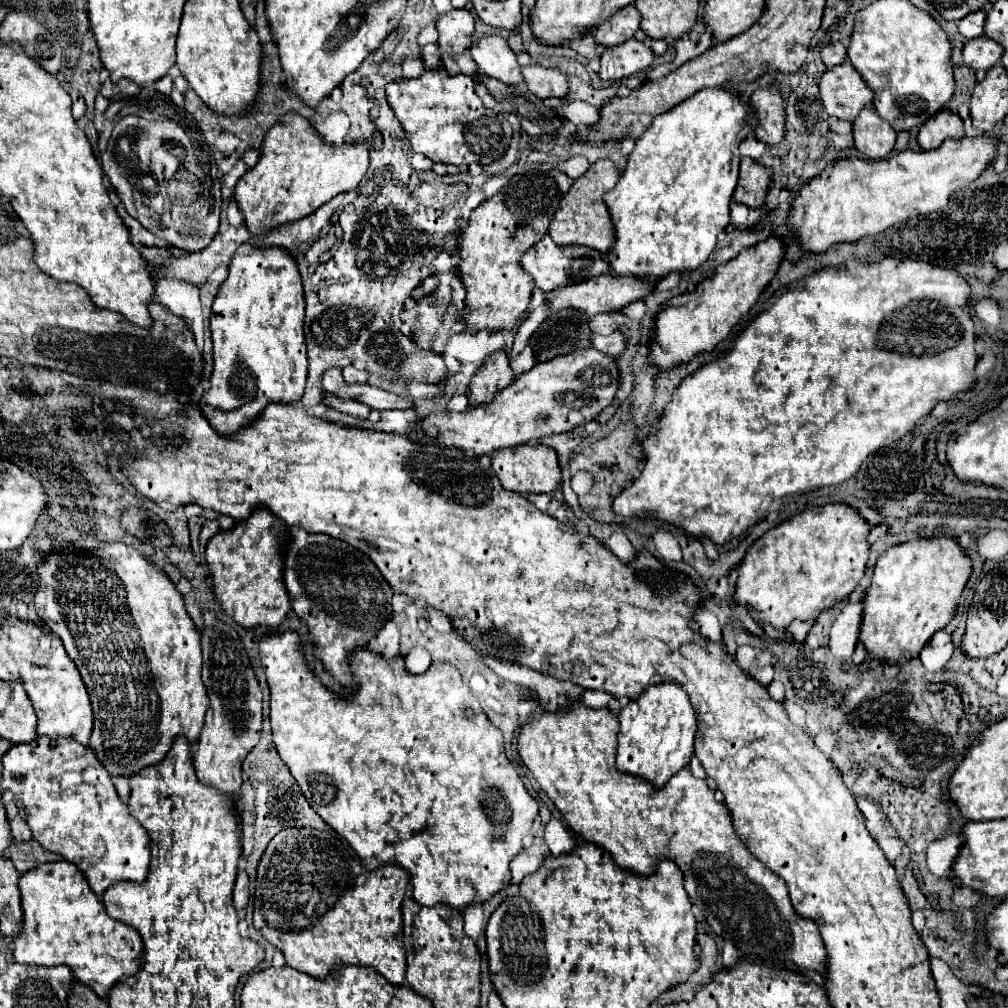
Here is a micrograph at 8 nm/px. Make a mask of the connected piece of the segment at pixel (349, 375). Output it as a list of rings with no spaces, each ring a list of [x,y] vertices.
[[[347,366],[347,368],[343,368],[343,378],[347,384],[363,384],[363,382],[367,382],[369,372],[357,370],[355,366]]]

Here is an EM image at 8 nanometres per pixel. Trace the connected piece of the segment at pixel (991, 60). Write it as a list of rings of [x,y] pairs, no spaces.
[[[985,36],[967,40],[963,46],[963,64],[973,70],[989,70],[1001,60],[1001,44],[985,40]]]

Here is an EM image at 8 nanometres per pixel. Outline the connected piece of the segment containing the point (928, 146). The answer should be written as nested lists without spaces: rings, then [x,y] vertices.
[[[949,108],[939,110],[935,116],[931,116],[919,130],[917,142],[923,150],[933,150],[939,148],[939,144],[947,138],[963,138],[963,122],[959,114],[951,112]]]

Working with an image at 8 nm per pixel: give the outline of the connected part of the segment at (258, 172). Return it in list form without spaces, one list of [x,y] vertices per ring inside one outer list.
[[[295,112],[281,116],[265,134],[259,162],[245,172],[235,188],[237,206],[243,212],[251,234],[257,236],[263,229],[271,230],[279,224],[299,220],[315,212],[333,196],[357,188],[369,168],[369,148],[371,144],[367,140],[353,144],[345,142],[341,146],[329,144],[303,116],[297,116]]]

